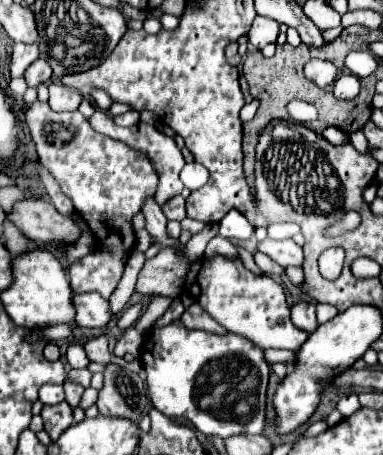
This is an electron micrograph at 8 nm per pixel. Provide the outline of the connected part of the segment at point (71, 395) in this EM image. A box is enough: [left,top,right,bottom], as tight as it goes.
[63,378,83,408]

